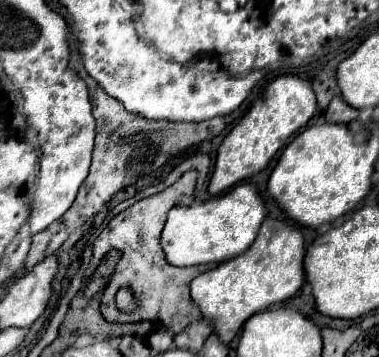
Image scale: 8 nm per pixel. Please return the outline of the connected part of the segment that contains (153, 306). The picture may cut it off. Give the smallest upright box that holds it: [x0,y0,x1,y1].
[93,170,207,334]

